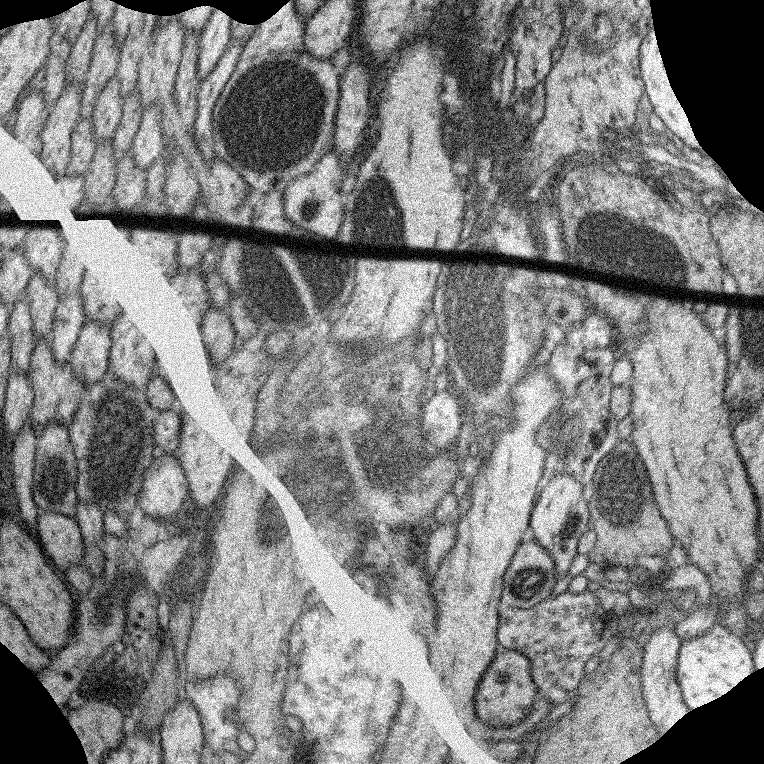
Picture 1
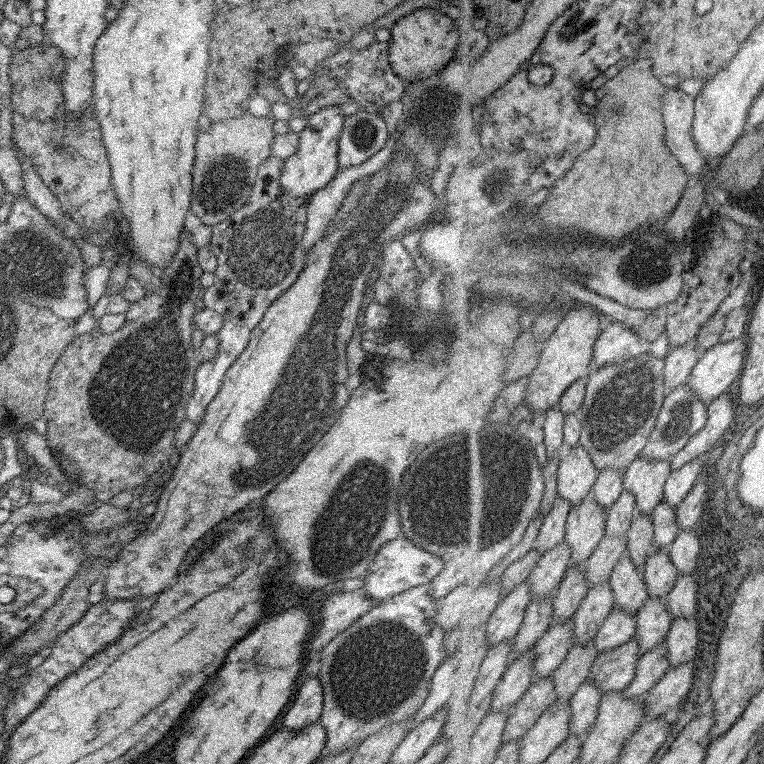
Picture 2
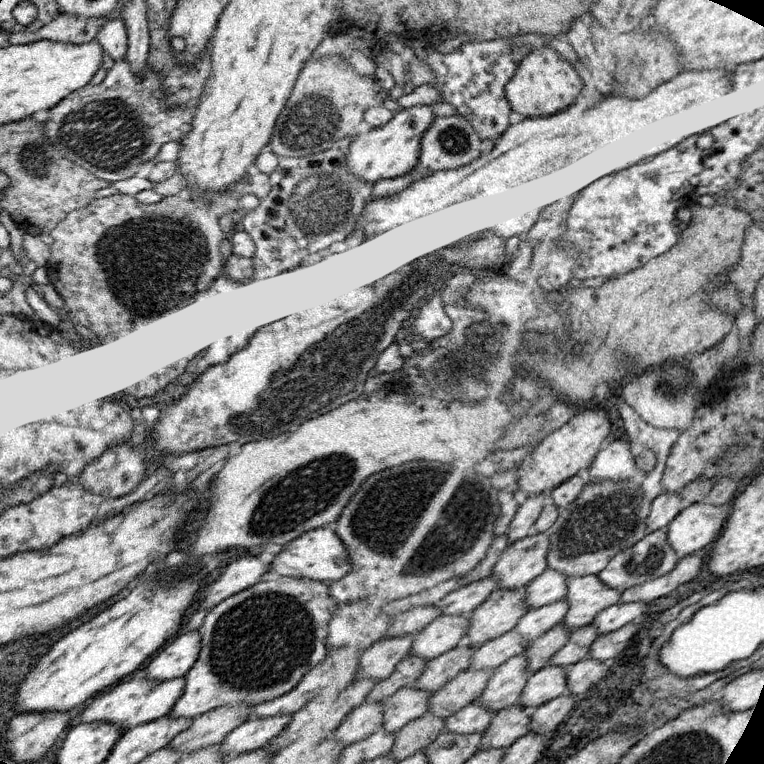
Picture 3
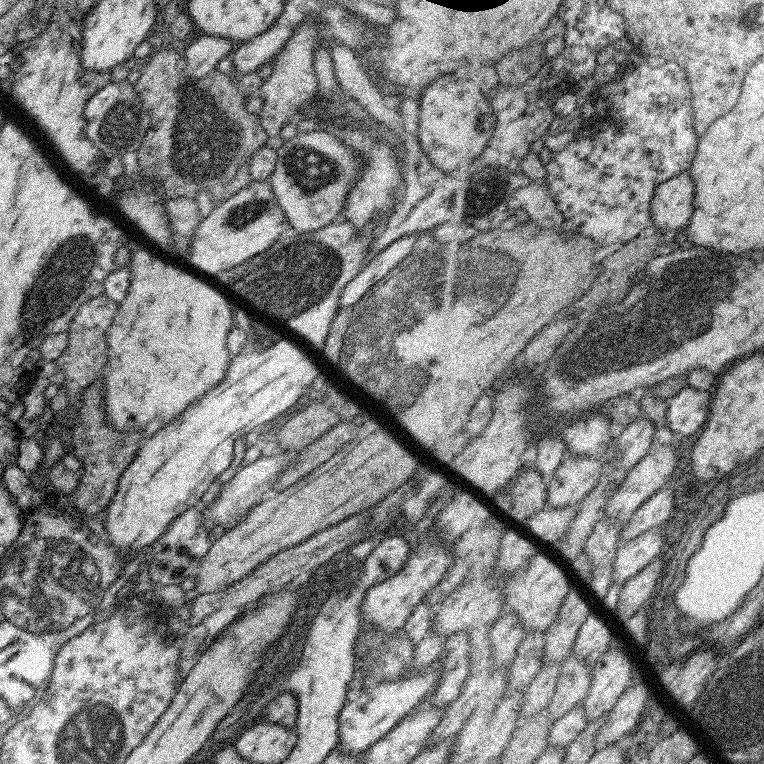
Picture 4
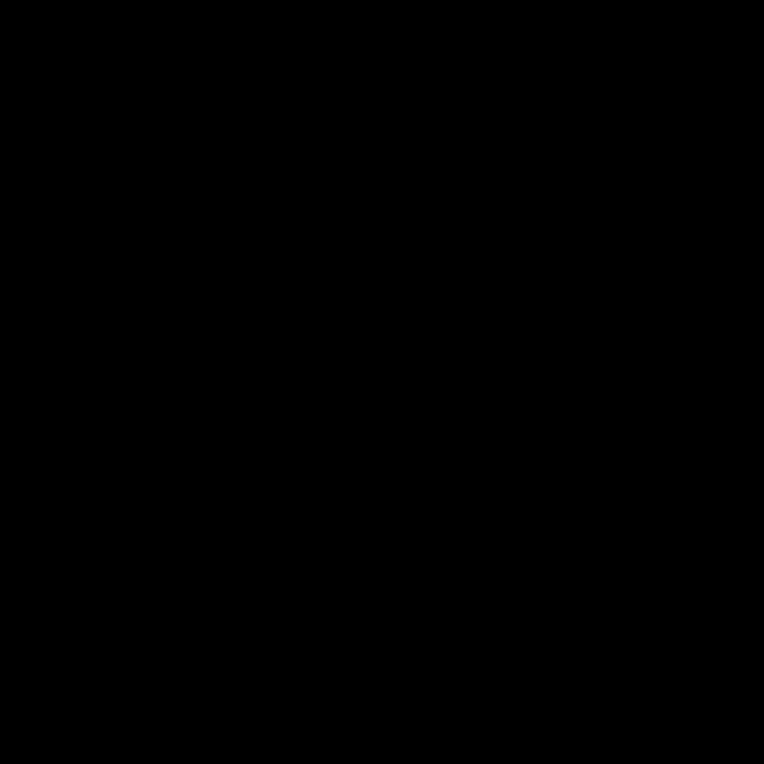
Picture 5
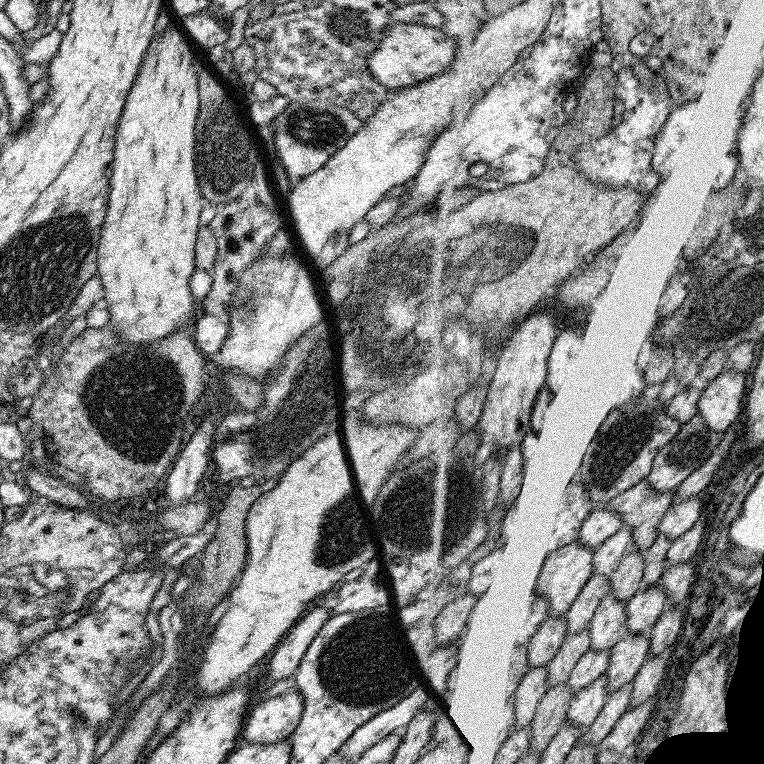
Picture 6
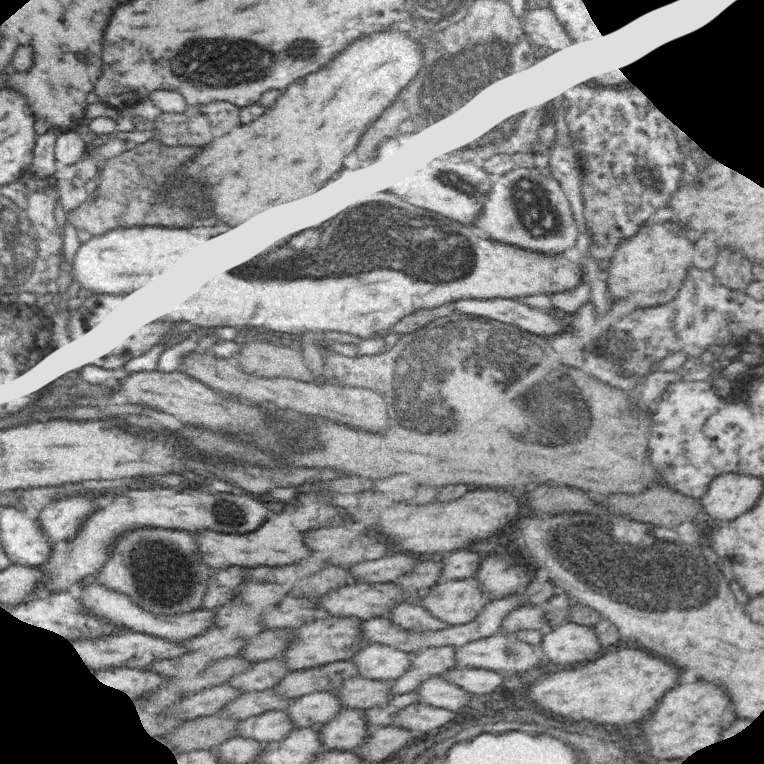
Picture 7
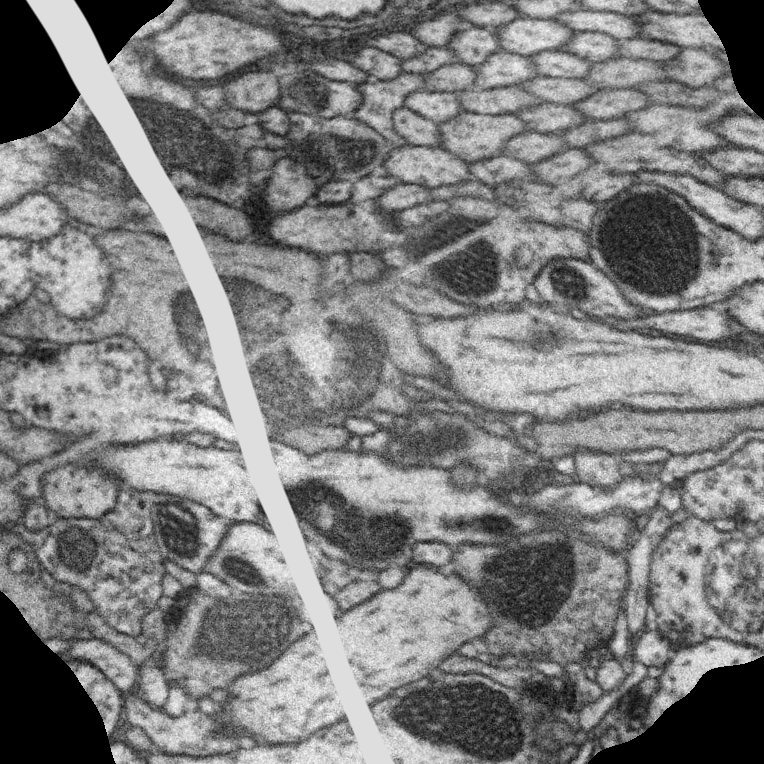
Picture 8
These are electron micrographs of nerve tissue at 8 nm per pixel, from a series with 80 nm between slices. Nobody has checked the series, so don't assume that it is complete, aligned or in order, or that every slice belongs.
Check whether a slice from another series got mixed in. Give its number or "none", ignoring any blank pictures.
none

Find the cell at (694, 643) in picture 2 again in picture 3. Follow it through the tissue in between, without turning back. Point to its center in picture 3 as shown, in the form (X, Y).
(520, 759)

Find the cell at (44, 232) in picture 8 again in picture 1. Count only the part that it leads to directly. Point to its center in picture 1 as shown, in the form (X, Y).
(180, 735)

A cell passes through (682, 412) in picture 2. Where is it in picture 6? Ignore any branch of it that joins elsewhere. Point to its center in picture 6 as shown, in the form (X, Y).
(694, 447)

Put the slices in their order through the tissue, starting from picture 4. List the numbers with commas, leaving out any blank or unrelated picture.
4, 7, 8, 6, 1, 3, 2

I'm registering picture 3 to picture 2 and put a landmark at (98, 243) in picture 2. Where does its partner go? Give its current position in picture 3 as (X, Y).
(164, 137)

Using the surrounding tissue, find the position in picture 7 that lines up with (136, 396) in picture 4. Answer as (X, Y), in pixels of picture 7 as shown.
(180, 190)

